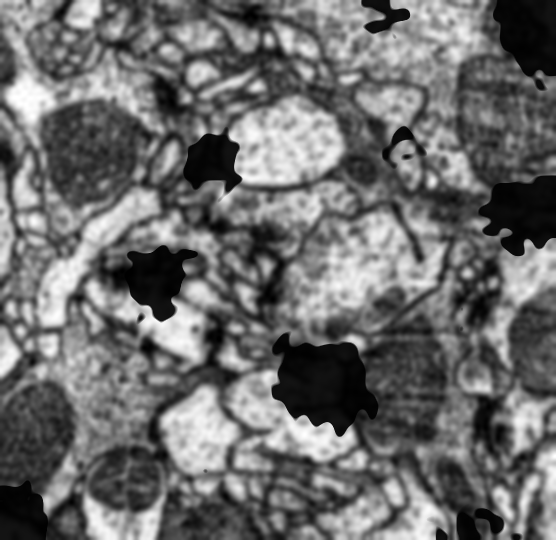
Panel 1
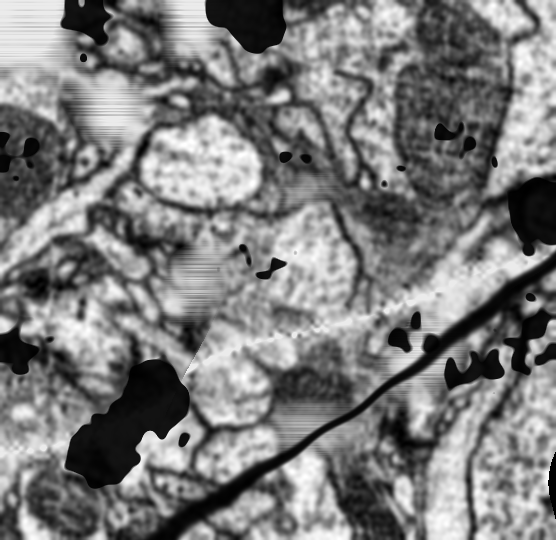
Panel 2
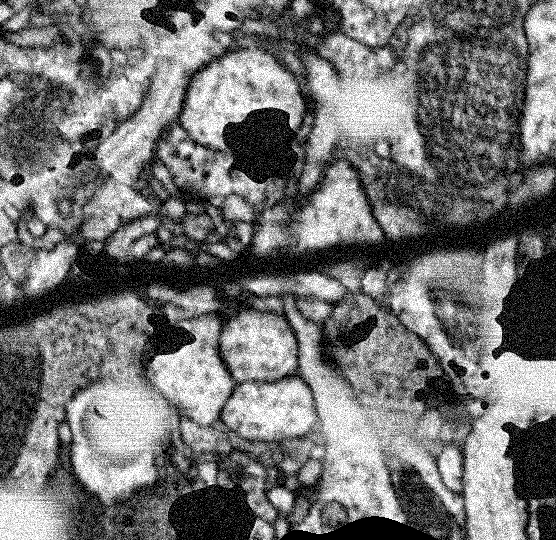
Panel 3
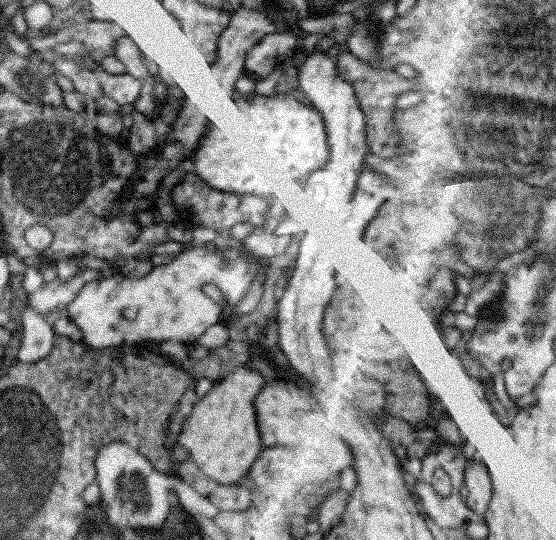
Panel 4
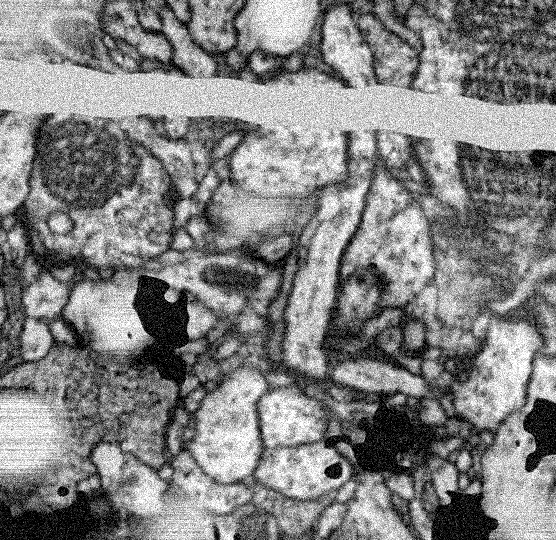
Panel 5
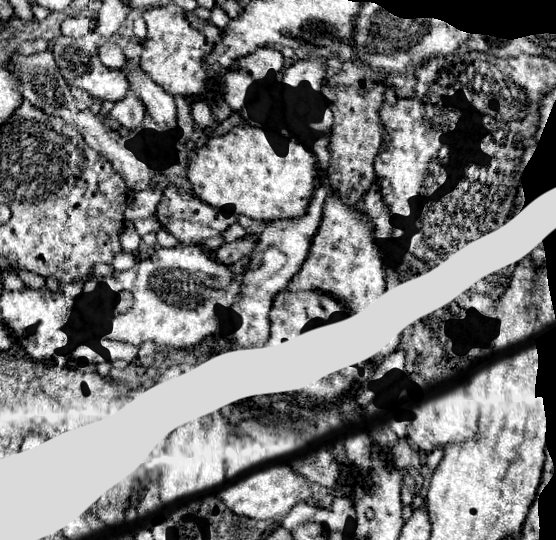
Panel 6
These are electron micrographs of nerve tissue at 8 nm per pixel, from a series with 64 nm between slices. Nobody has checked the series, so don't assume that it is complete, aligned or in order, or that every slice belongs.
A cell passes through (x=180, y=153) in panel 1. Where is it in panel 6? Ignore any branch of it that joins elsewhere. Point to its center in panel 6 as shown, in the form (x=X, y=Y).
(x=130, y=111)

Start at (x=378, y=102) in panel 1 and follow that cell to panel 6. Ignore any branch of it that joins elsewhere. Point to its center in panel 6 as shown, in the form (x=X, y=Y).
(x=358, y=135)

